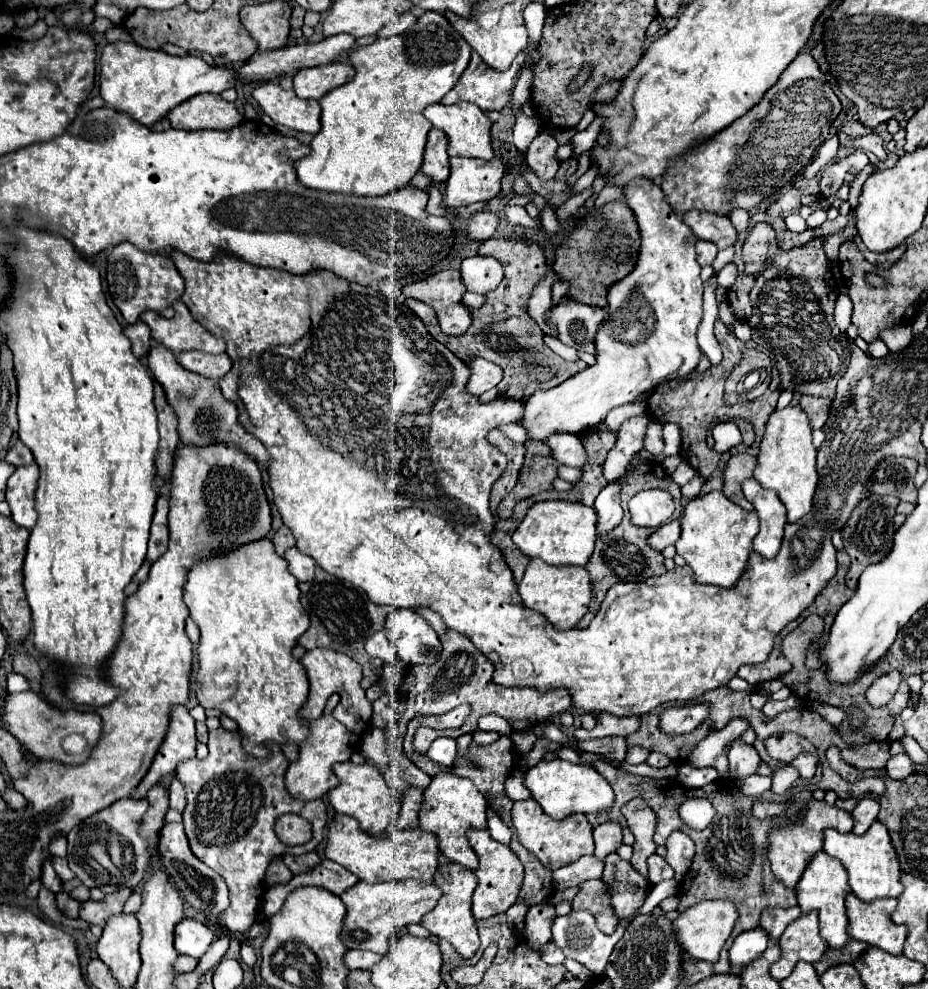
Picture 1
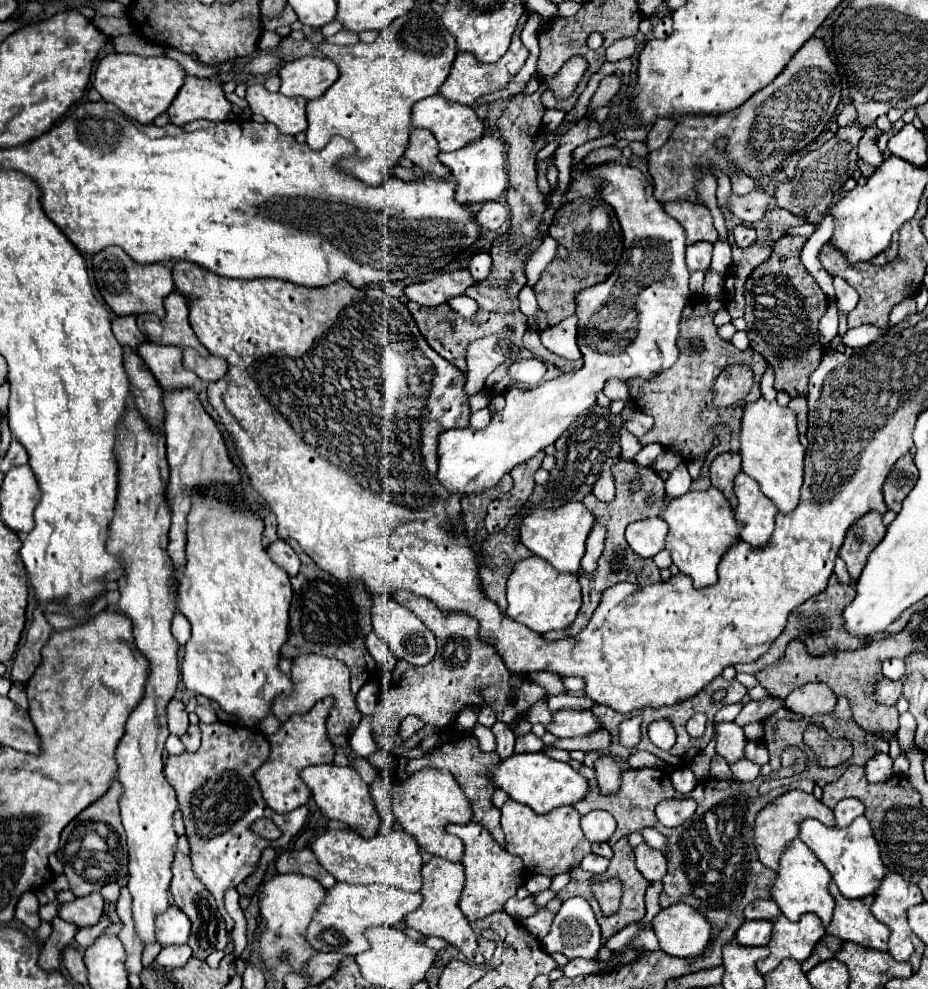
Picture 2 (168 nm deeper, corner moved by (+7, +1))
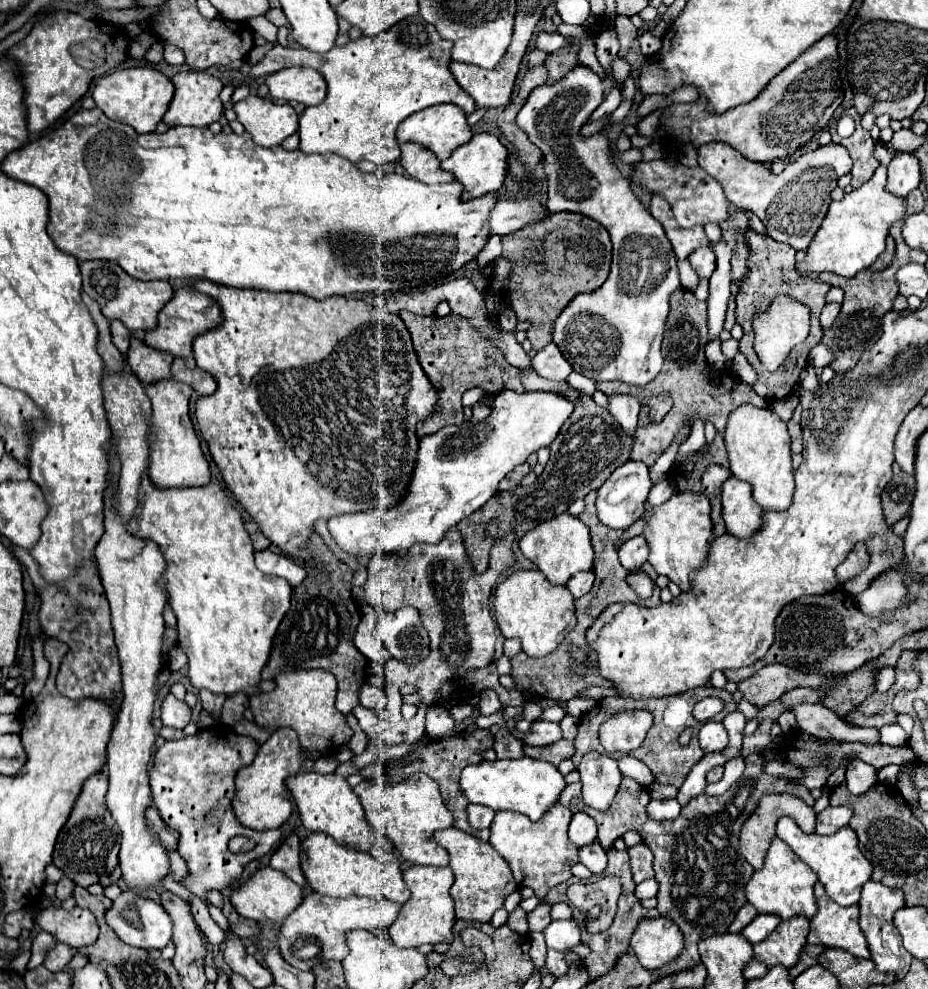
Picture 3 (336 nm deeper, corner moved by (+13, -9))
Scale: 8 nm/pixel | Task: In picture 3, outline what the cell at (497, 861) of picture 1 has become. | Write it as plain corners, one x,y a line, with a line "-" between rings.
447,827
433,833
433,839
447,849
451,861
449,867
455,873
455,883
451,887
451,897
455,901
455,919
461,921
489,921
491,915
503,907
503,901
509,893
517,889
517,883
511,875
507,861
493,849
491,843
481,841
465,831

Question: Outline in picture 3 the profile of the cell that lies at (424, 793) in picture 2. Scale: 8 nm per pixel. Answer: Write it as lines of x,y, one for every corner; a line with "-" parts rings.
413,773
401,783
385,783
377,785
371,779
361,781
355,787
355,793
361,799
365,809
365,817
379,837
387,837
401,857
413,865
437,865
443,867
449,863
449,853
433,843
433,831
447,829
453,823
453,815
445,807
437,783
429,779
425,773

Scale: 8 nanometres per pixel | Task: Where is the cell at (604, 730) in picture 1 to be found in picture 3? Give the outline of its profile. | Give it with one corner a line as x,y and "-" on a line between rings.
535,721
531,723
529,731
523,735
523,743
525,745
533,745
533,747
545,747
549,743
555,743
561,739
561,727
559,723
551,723
551,721

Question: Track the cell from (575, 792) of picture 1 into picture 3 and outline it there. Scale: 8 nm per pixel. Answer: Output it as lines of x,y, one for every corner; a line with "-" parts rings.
521,757
521,759
495,759
467,765
461,773
461,793
469,803
489,807
493,811
517,811
527,815
531,821
541,819
541,815
559,799
565,789
565,779
559,769
541,759

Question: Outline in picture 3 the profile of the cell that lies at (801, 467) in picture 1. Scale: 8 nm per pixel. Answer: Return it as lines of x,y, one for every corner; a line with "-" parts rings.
753,405
737,407
729,419
723,433
725,449
731,461
731,473
737,479
749,481
753,487
753,499
763,509
787,509
793,495
793,469
791,469
791,439
787,433
787,423
781,421
771,409
759,409

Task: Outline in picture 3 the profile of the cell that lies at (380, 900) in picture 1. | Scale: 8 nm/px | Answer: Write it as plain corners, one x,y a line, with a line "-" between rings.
311,893
307,899
303,899
303,903
293,911
293,915
289,915
279,931
279,951
283,955
283,959
301,969
301,971
309,971
315,963
319,961
329,961
329,959
345,959
347,955
347,943
345,943
345,933
351,929
367,929
367,931
375,931
375,929
383,929
389,927
397,913
399,913
401,905
391,903
391,901
383,901
383,899
369,899
369,897
345,897
345,899
335,899
335,897
325,897
319,893

